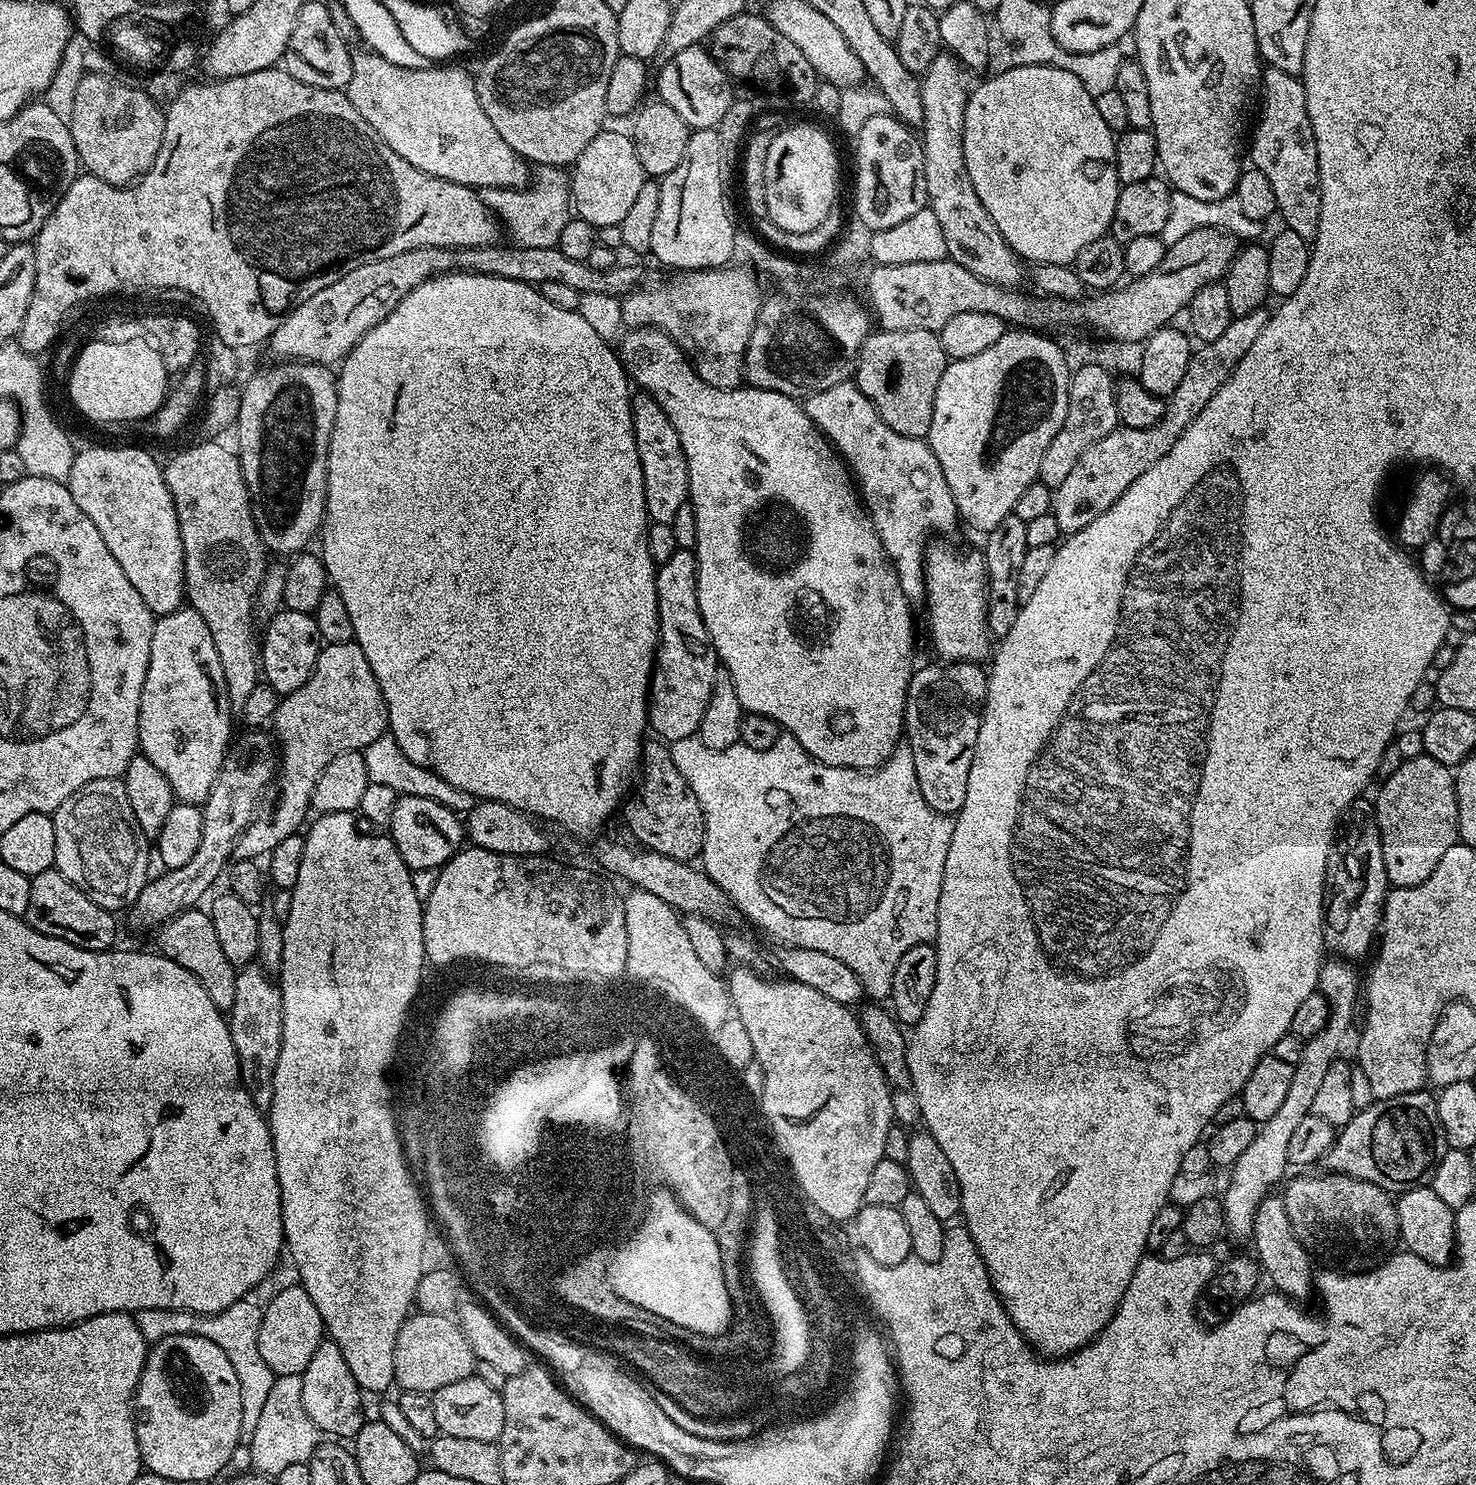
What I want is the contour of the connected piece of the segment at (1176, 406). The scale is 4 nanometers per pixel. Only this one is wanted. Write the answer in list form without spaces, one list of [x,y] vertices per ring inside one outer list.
[[[1263,307],[1250,314],[1233,316],[1230,326],[1226,326],[1226,331],[1219,338],[1214,338],[1214,342],[1209,344],[1201,343],[1200,349],[1197,347],[1191,353],[1185,377],[1171,396],[1167,397],[1164,416],[1157,424],[1149,428],[1117,426],[1110,434],[1106,434],[1106,438],[1094,442],[1094,446],[1090,446],[1090,450],[1086,450],[1082,458],[1078,458],[1074,470],[1070,470],[1070,475],[1066,482],[1062,482],[1062,486],[1054,489],[1052,497],[1051,513],[1054,518],[1058,518],[1061,533],[1071,534],[1090,526],[1090,522],[1110,510],[1110,506],[1114,506],[1114,502],[1118,502],[1118,498],[1122,498],[1128,487],[1146,470],[1150,470],[1150,466],[1154,466],[1158,458],[1170,454],[1170,446],[1174,446],[1174,442],[1182,438],[1182,430],[1186,430],[1190,422],[1194,422],[1194,418],[1202,414],[1202,406],[1206,406],[1206,402],[1214,398],[1216,391],[1238,366],[1238,362],[1242,362],[1246,350],[1254,346],[1269,315],[1269,309]]]

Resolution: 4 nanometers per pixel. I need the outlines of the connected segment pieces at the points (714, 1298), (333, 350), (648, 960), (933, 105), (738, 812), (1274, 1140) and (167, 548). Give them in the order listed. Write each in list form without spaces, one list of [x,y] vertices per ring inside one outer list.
[[[668,1196],[656,1197],[641,1237],[620,1254],[614,1268],[616,1288],[619,1288],[620,1293],[628,1300],[636,1301],[636,1304],[659,1312],[663,1316],[669,1316],[680,1324],[703,1332],[715,1332],[718,1335],[720,1328],[729,1327],[734,1320],[734,1316],[728,1313],[728,1301],[732,1298],[728,1296],[726,1282],[723,1281],[720,1248],[715,1237],[708,1236],[700,1225],[692,1223],[688,1216],[678,1213],[676,1205],[672,1204]]]
[[[511,242],[470,246],[469,248],[419,248],[406,250],[394,258],[382,258],[342,274],[338,282],[330,282],[326,290],[318,290],[302,302],[274,330],[270,338],[272,352],[280,362],[307,362],[335,365],[343,361],[365,334],[383,322],[402,302],[410,290],[433,276],[449,272],[473,272],[479,276],[510,278],[514,282],[539,286],[546,282],[563,282],[582,292],[625,297],[641,283],[640,272],[632,264],[617,263],[610,270],[594,270],[587,260],[566,258],[560,248],[522,246]]]
[[[639,890],[629,891],[623,897],[626,926],[626,961],[632,961],[636,976],[652,980],[666,992],[672,992],[680,1004],[688,1005],[692,1010],[691,1019],[695,1021],[704,1016],[700,1010],[712,1010],[708,1018],[712,1018],[712,1026],[722,1026],[730,1018],[730,1001],[725,981],[706,966],[702,966],[698,954],[690,947],[690,938],[686,938],[686,930],[681,913],[671,908],[662,898]]]
[[[944,50],[932,57],[928,69],[920,76],[927,207],[934,210],[942,225],[949,260],[958,262],[958,266],[966,266],[970,274],[978,274],[978,278],[986,282],[1016,288],[1019,280],[1026,276],[1026,272],[1020,269],[1021,257],[1008,245],[1006,238],[1002,238],[998,226],[994,226],[994,218],[986,214],[986,206],[982,206],[978,194],[974,194],[974,182],[970,182],[970,174],[966,170],[964,119],[970,88],[964,85],[963,74],[960,61]]]
[[[781,734],[778,742],[770,746],[770,750],[750,750],[745,744],[735,744],[726,750],[710,750],[700,741],[699,735],[681,740],[671,741],[674,766],[686,778],[686,782],[694,790],[704,815],[704,844],[700,855],[702,870],[723,889],[731,898],[735,909],[747,916],[770,937],[782,942],[781,945],[793,948],[808,948],[825,951],[826,954],[839,958],[858,974],[865,993],[873,1001],[884,1002],[891,997],[894,970],[902,958],[900,952],[906,954],[911,946],[918,946],[935,941],[936,915],[941,898],[942,878],[946,870],[946,850],[950,850],[950,842],[954,834],[955,819],[935,812],[922,798],[922,790],[918,786],[918,770],[914,770],[914,754],[907,742],[897,744],[892,756],[875,770],[862,768],[835,768],[829,764],[818,762],[806,751],[791,734]]]
[[[1328,958],[1320,966],[1320,982],[1318,990],[1326,998],[1328,1003],[1328,1021],[1326,1026],[1314,1034],[1314,1038],[1304,1041],[1304,1049],[1302,1050],[1302,1058],[1298,1058],[1298,1062],[1293,1067],[1292,1077],[1290,1078],[1290,1091],[1286,1093],[1286,1099],[1282,1102],[1274,1118],[1263,1121],[1256,1129],[1256,1137],[1254,1142],[1250,1142],[1250,1146],[1246,1146],[1242,1158],[1238,1158],[1238,1162],[1233,1164],[1230,1169],[1232,1177],[1228,1180],[1228,1189],[1222,1195],[1222,1203],[1224,1205],[1224,1226],[1229,1233],[1232,1232],[1236,1236],[1251,1237],[1252,1227],[1254,1226],[1254,1214],[1258,1210],[1258,1206],[1264,1201],[1275,1188],[1276,1183],[1279,1185],[1285,1179],[1284,1171],[1290,1168],[1288,1162],[1288,1151],[1290,1150],[1290,1138],[1294,1135],[1294,1129],[1302,1123],[1302,1118],[1312,1115],[1312,1107],[1314,1106],[1314,1098],[1323,1081],[1326,1070],[1330,1070],[1330,1066],[1341,1055],[1340,1043],[1348,1036],[1348,1031],[1352,1028],[1352,1007],[1356,1004],[1356,995],[1361,995],[1362,980],[1356,977],[1356,972],[1352,968],[1353,965],[1344,958]]]
[[[80,448],[74,458],[74,466],[66,481],[74,502],[102,534],[102,542],[114,554],[118,566],[122,566],[126,578],[130,578],[134,590],[142,594],[142,602],[157,617],[176,611],[185,603],[184,551],[182,534],[178,526],[178,514],[170,490],[164,481],[161,461],[156,461],[144,448]]]

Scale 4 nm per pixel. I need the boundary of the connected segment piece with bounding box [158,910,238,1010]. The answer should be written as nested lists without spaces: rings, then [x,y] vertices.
[[[189,910],[178,914],[173,920],[167,920],[158,932],[158,951],[161,956],[178,962],[182,970],[190,970],[190,974],[194,974],[194,978],[202,982],[206,994],[210,994],[210,1002],[214,1002],[218,1009],[227,1010],[234,1006],[234,982],[238,969],[227,960],[222,951],[211,915],[207,911],[200,911]]]

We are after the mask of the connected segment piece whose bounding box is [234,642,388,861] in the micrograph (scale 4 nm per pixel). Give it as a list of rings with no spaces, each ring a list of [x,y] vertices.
[[[355,642],[324,644],[308,681],[281,699],[276,708],[275,724],[278,771],[274,777],[274,791],[256,809],[256,815],[237,838],[236,860],[259,861],[267,857],[278,842],[297,835],[309,819],[314,786],[322,770],[330,766],[338,754],[361,751],[370,746],[374,738],[388,732],[388,707],[370,670],[370,662],[366,662],[366,654],[362,654]]]

